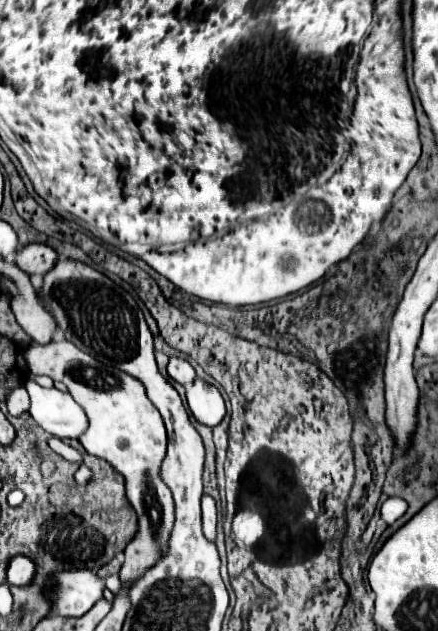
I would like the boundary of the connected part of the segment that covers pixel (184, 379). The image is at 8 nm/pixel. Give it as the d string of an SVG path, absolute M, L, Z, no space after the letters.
M170 356L170 362L168 362L168 376L176 382L180 382L182 386L188 386L194 378L196 378L196 372L194 368L184 360L184 358L178 358L178 356Z

